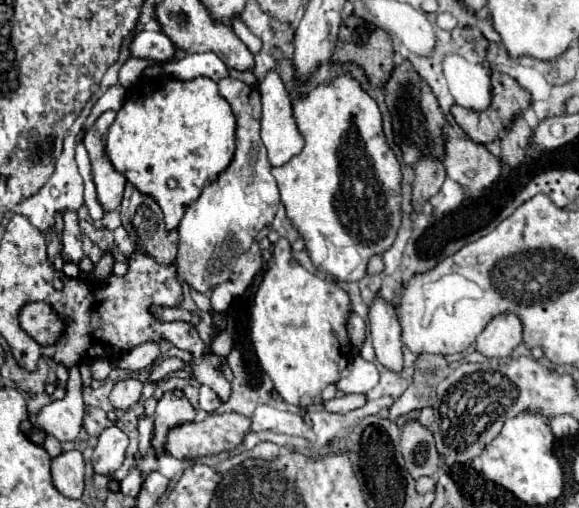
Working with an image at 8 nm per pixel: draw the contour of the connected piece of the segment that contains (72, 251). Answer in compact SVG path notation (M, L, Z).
M68 210L64 214L64 232L62 232L62 260L80 264L84 252L82 252L82 234L78 226L78 216L76 212Z

